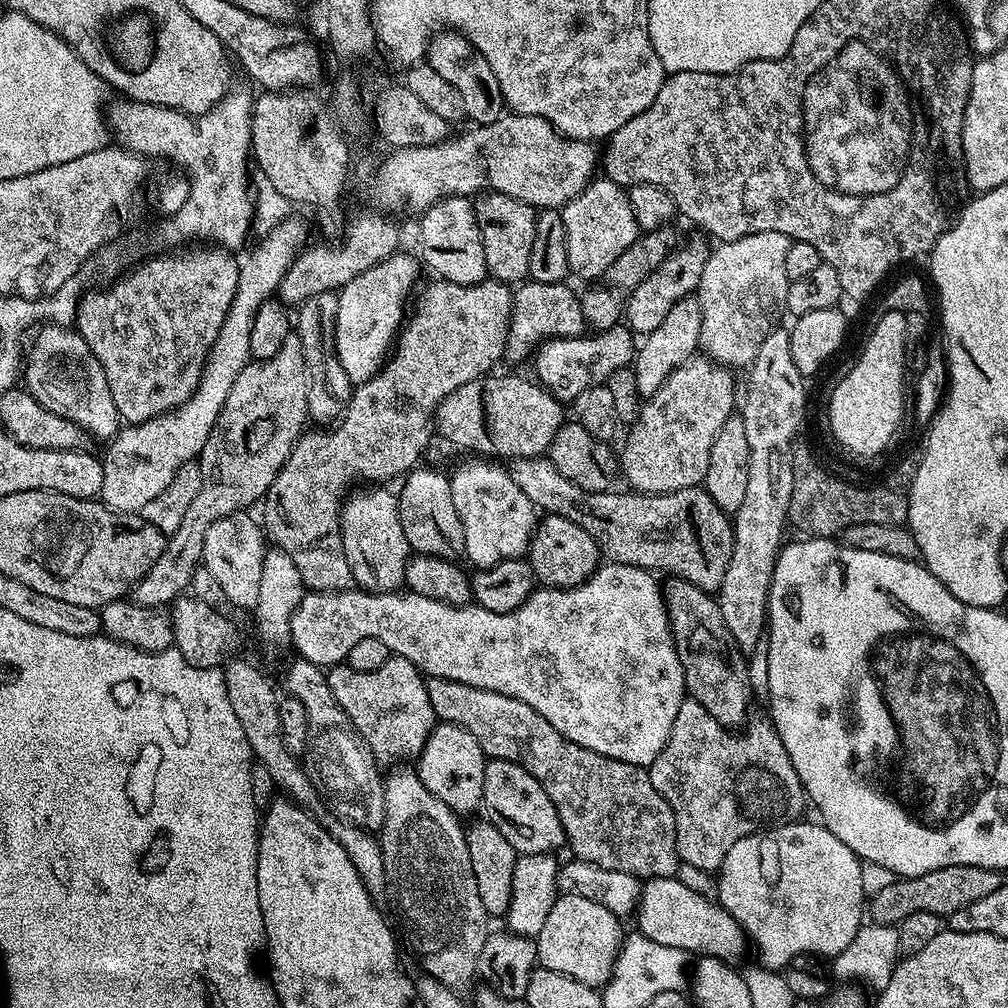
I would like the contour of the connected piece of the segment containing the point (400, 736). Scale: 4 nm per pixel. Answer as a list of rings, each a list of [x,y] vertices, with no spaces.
[[[393,655],[378,670],[356,672],[345,662],[329,667],[326,675],[334,698],[338,698],[342,710],[346,710],[350,722],[354,722],[373,752],[392,760],[398,756],[419,757],[438,719],[430,704],[425,677],[415,664]]]

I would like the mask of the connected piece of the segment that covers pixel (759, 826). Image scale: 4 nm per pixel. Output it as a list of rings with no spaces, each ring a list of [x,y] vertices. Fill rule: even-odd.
[[[685,698],[678,706],[674,726],[670,726],[666,746],[658,758],[647,765],[654,790],[658,790],[658,794],[666,798],[670,810],[674,810],[676,845],[681,861],[698,866],[698,870],[703,872],[715,873],[719,870],[734,842],[773,826],[799,821],[803,817],[800,815],[804,812],[804,804],[806,808],[804,784],[794,770],[794,762],[790,762],[790,754],[786,754],[786,746],[782,746],[782,738],[776,733],[771,719],[754,720],[743,730],[725,728],[709,714],[706,706],[697,700]]]

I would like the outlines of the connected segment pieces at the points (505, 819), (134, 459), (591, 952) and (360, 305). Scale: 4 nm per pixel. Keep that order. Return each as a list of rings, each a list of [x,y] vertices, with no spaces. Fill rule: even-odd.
[[[489,759],[485,763],[482,808],[483,811],[488,811],[485,812],[486,818],[499,830],[502,838],[506,838],[506,842],[510,842],[510,846],[514,846],[517,854],[543,856],[559,853],[559,848],[565,847],[564,827],[558,818],[558,810],[554,806],[554,802],[550,802],[546,790],[542,790],[538,781],[521,764],[494,759]]]
[[[282,224],[275,232],[260,240],[254,248],[241,251],[236,256],[238,290],[234,302],[214,340],[214,346],[204,364],[196,393],[175,412],[164,412],[142,424],[121,427],[107,445],[108,453],[102,456],[104,473],[99,499],[117,514],[143,513],[146,502],[158,498],[174,474],[186,462],[197,459],[210,438],[210,430],[234,386],[234,378],[253,359],[250,348],[251,327],[255,315],[266,299],[277,293],[282,278],[290,270],[296,257],[305,247],[304,228],[300,224]]]
[[[557,895],[542,930],[534,938],[536,958],[541,968],[558,970],[586,986],[600,990],[608,983],[622,947],[621,917],[587,898]]]
[[[393,254],[378,262],[370,270],[358,274],[350,282],[346,282],[338,292],[338,318],[336,319],[336,354],[338,362],[342,362],[342,370],[346,370],[346,378],[352,380],[353,385],[365,384],[365,382],[380,371],[394,341],[406,320],[406,308],[404,303],[408,300],[408,291],[416,280],[415,255],[400,256]]]

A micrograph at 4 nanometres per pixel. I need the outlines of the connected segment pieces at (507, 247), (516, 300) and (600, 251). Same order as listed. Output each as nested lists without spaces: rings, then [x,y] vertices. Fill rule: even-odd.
[[[485,190],[475,197],[472,209],[478,218],[478,230],[482,234],[482,251],[486,253],[488,276],[501,280],[503,284],[516,286],[528,276],[530,270],[530,249],[534,242],[534,226],[536,225],[537,209],[518,198],[510,198],[510,194]]]
[[[524,282],[515,289],[512,298],[512,331],[510,333],[510,356],[520,360],[545,338],[571,338],[586,332],[580,297],[568,289],[567,283]]]
[[[607,178],[593,179],[574,199],[564,205],[566,250],[568,266],[573,277],[581,276],[584,282],[596,282],[600,275],[614,266],[623,252],[641,235],[636,225],[634,210],[630,210],[627,191]]]

